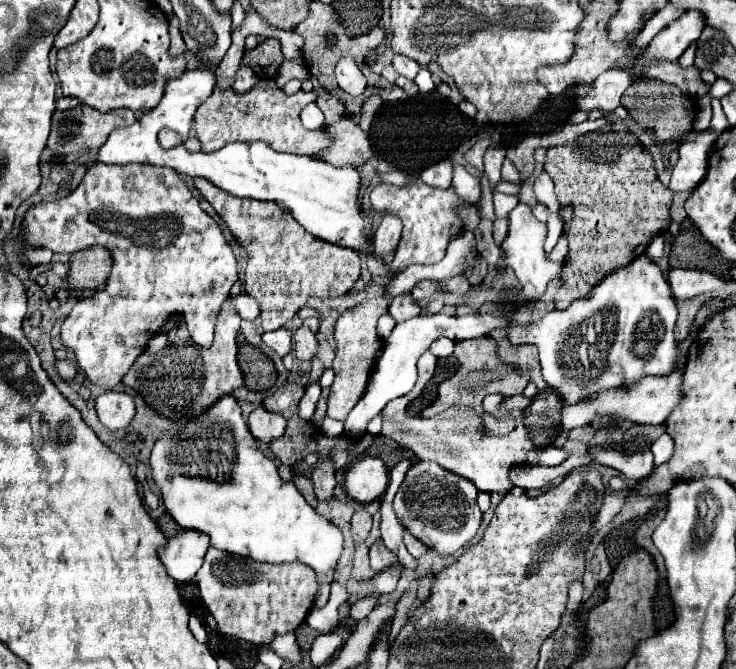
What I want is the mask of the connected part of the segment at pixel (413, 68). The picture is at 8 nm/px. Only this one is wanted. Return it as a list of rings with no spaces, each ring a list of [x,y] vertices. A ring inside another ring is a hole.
[[[395,55],[395,57],[393,57],[393,67],[397,69],[399,75],[403,75],[403,77],[407,77],[407,79],[415,79],[417,71],[421,69],[417,61],[413,61],[413,59],[409,59],[409,57],[403,57],[403,55]]]

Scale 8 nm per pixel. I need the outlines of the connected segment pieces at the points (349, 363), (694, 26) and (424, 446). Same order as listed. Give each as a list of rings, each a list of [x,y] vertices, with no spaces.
[[[377,297],[371,301],[363,301],[361,305],[345,311],[335,325],[335,341],[337,341],[337,355],[333,361],[335,369],[335,381],[331,385],[331,395],[329,395],[329,409],[327,415],[331,419],[345,421],[349,411],[357,405],[357,401],[363,397],[369,375],[375,365],[375,353],[383,347],[381,337],[377,335],[377,319],[385,315],[389,309],[389,299],[387,297]]]
[[[691,9],[685,11],[681,17],[677,17],[675,21],[671,21],[665,29],[661,29],[653,41],[649,43],[647,49],[647,59],[653,57],[665,57],[665,59],[679,59],[683,55],[683,51],[699,39],[701,31],[705,27],[705,17],[703,13]]]
[[[429,351],[423,353],[419,359],[419,379],[415,383],[415,389],[409,395],[403,395],[395,401],[389,401],[383,409],[383,435],[401,443],[403,447],[411,449],[419,459],[429,459],[439,465],[443,465],[447,471],[457,473],[465,479],[469,479],[477,491],[485,493],[507,493],[513,489],[513,483],[509,479],[509,471],[515,465],[525,465],[529,451],[535,451],[533,441],[527,435],[527,427],[523,422],[524,411],[513,412],[516,427],[509,435],[493,437],[485,435],[485,425],[481,423],[481,417],[473,409],[453,409],[449,413],[435,415],[431,419],[419,419],[407,415],[407,405],[421,395],[427,381],[431,379],[437,365],[437,357]]]

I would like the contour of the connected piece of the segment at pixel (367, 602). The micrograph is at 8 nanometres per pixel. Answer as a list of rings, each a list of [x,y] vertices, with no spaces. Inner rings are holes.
[[[367,594],[359,599],[350,609],[350,617],[359,621],[365,618],[375,607],[378,601],[378,596],[375,594]]]

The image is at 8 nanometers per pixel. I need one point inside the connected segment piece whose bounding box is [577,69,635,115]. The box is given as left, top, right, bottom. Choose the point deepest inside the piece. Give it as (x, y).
(605, 93)

